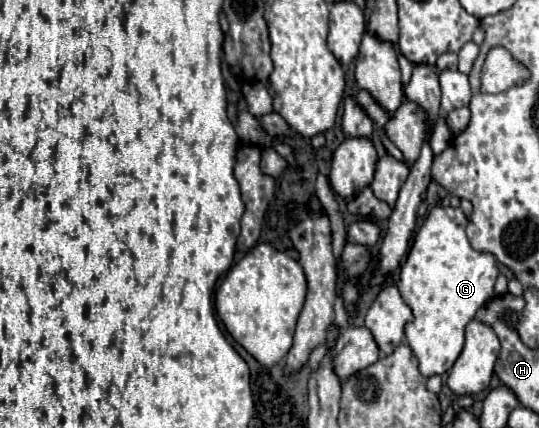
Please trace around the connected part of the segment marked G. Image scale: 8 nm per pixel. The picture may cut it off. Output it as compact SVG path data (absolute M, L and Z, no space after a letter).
M432 208L416 232L414 244L400 270L398 288L412 308L414 320L406 324L406 342L428 378L452 368L464 348L464 328L476 310L494 296L498 262L488 252L478 252L466 236L468 218L460 208Z

